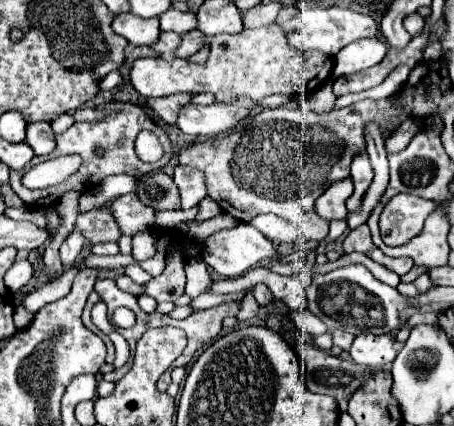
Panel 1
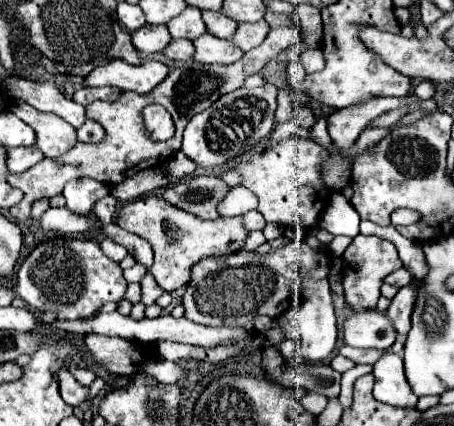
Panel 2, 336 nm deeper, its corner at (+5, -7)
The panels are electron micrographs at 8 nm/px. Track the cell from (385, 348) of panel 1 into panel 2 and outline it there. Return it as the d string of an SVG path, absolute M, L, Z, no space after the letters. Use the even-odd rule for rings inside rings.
M395 353L383 355L375 365L373 365L373 375L377 379L373 395L377 401L395 405L395 407L415 407L419 397L413 393L405 379L403 371L403 359Z

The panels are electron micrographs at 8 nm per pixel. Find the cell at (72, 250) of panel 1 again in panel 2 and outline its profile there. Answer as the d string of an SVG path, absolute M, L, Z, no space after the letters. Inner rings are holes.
M71 179L65 189L63 189L63 195L67 199L67 207L73 211L73 213L91 213L93 211L93 205L105 197L109 193L109 187L105 183L97 183L95 179Z

